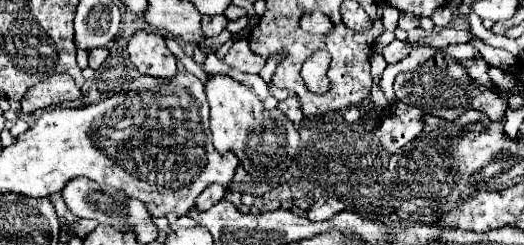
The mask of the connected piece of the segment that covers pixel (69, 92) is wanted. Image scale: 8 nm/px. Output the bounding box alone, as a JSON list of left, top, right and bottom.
[21,74,81,114]

